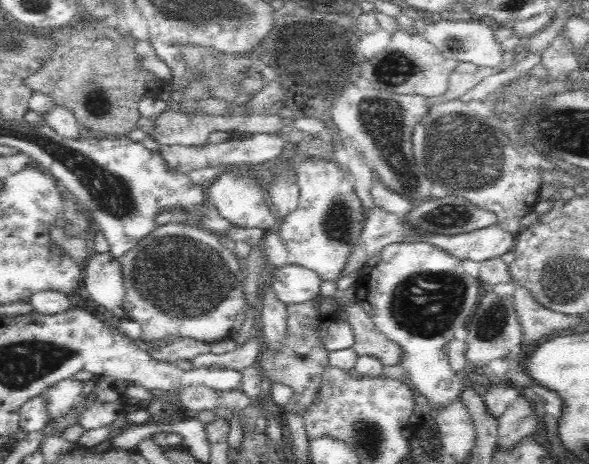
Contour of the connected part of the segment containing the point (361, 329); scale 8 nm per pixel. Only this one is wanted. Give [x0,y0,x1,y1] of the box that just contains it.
[347,303,405,366]

